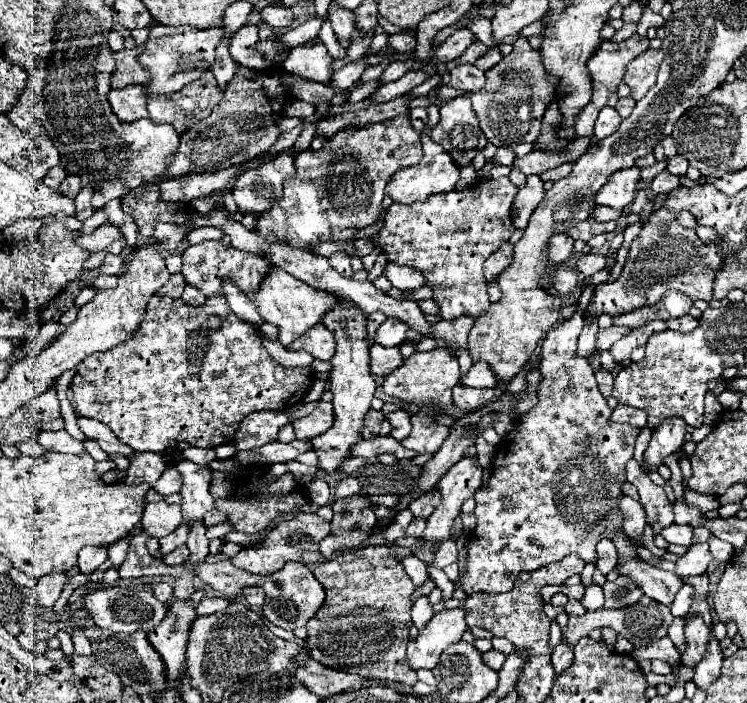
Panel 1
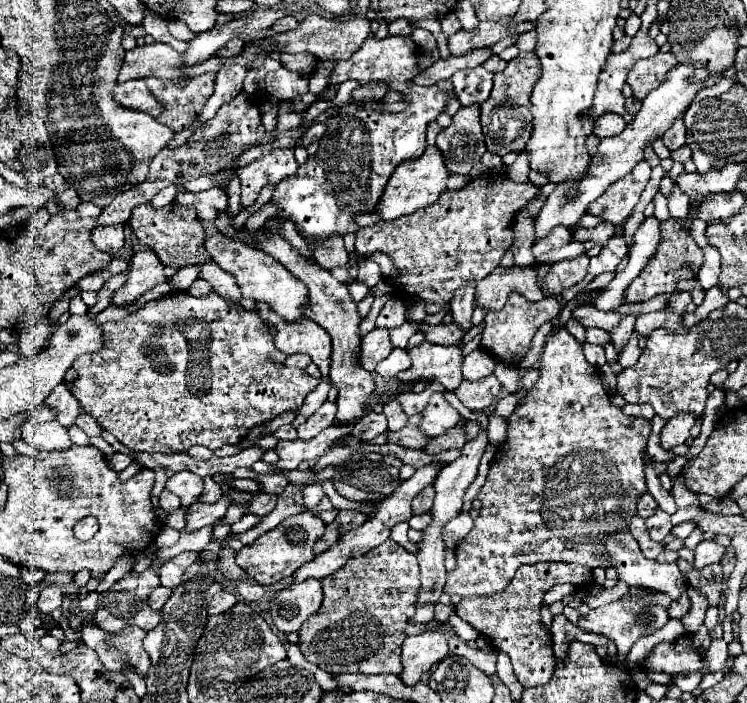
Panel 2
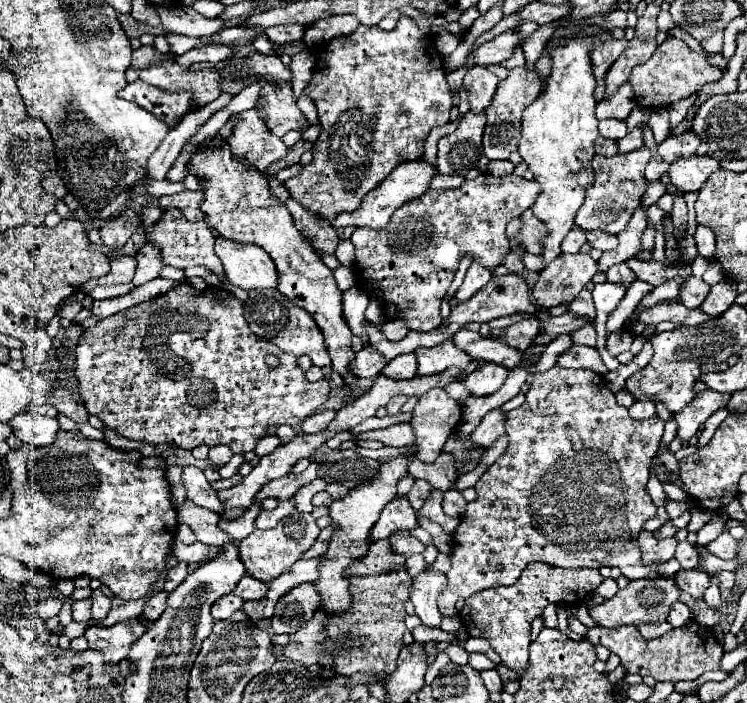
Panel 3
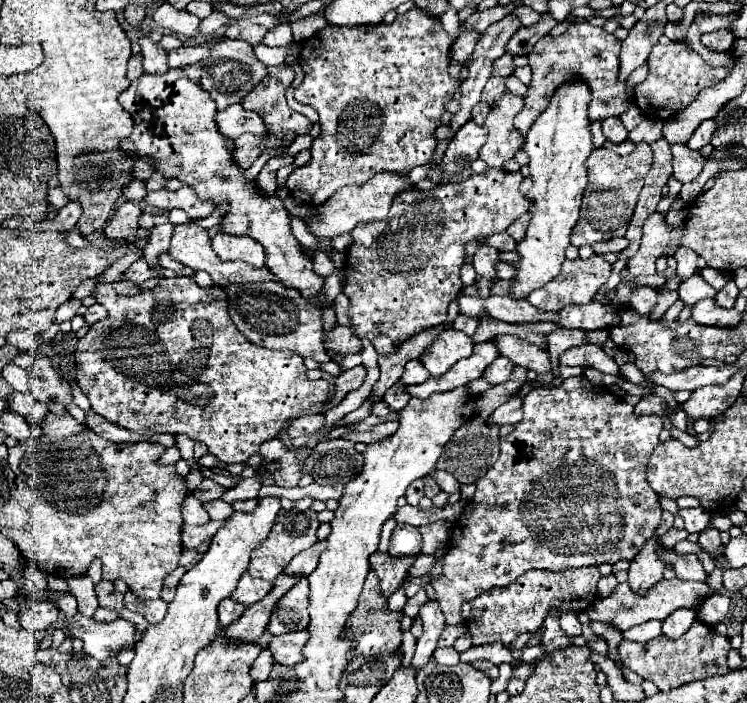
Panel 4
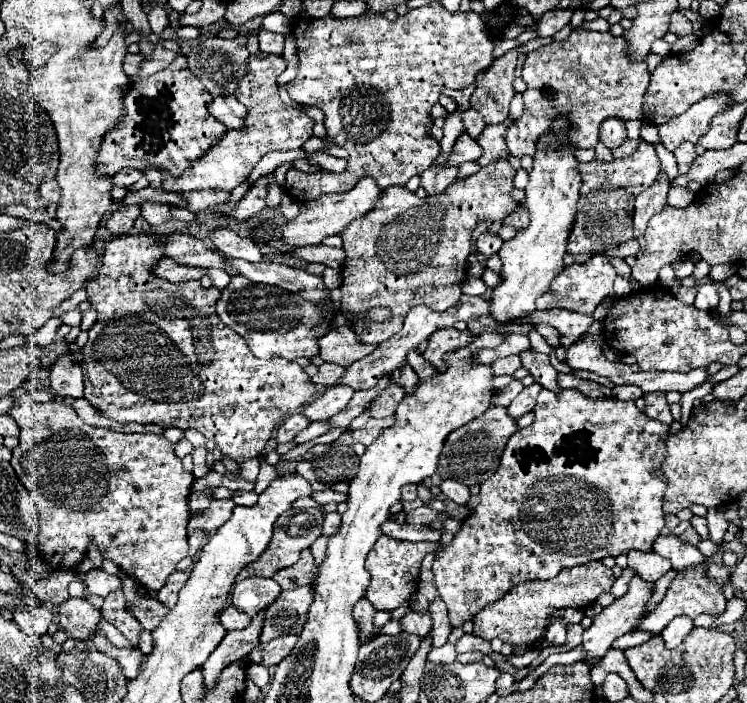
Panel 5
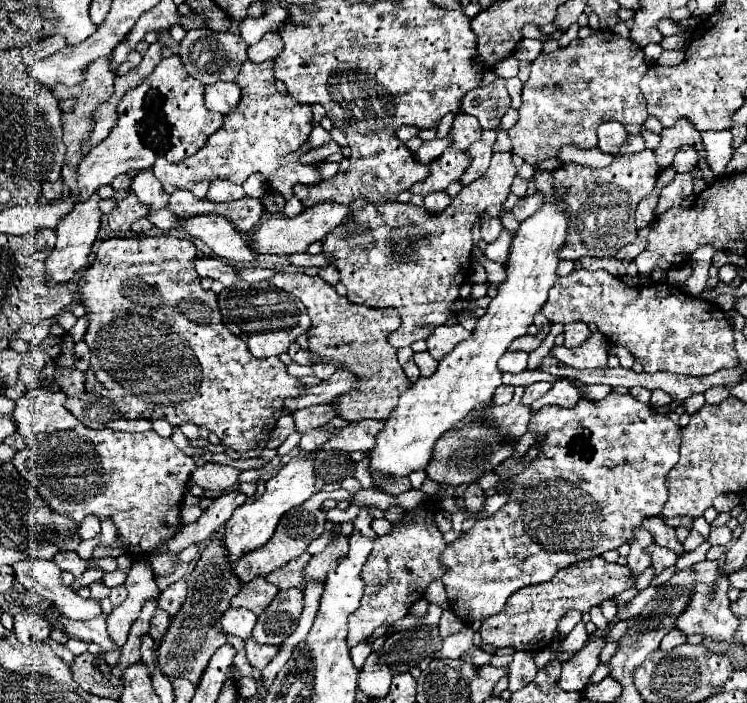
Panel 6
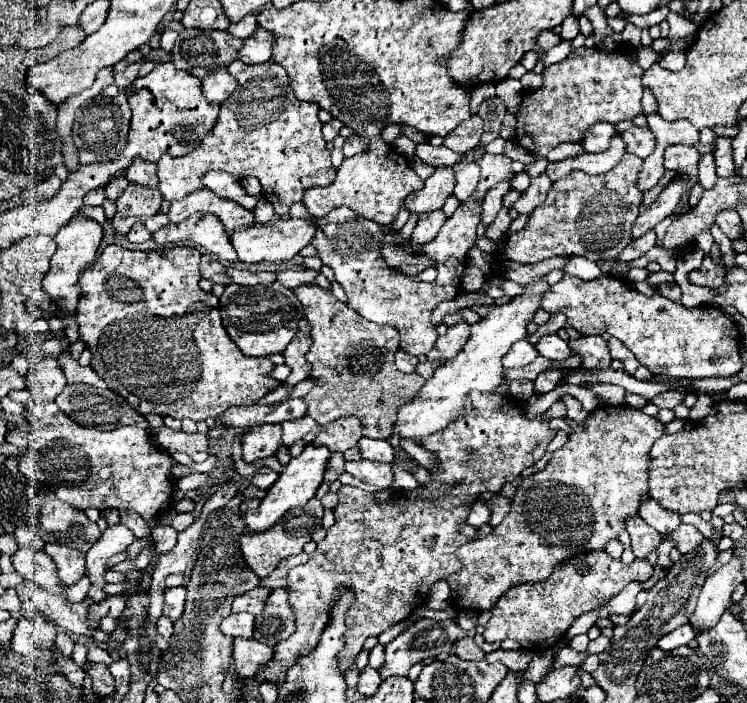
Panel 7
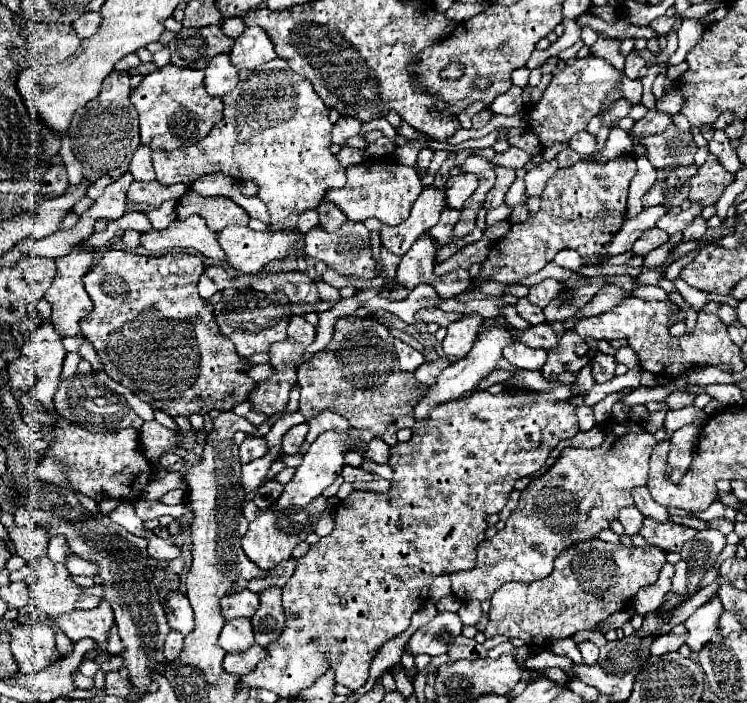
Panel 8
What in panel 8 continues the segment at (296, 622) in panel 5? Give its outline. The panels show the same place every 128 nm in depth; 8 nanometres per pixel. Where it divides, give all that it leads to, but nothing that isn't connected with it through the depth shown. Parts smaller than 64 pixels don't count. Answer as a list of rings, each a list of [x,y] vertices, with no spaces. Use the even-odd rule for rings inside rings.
[[[278,586],[260,592],[260,608],[250,618],[250,622],[254,628],[256,644],[262,648],[276,640],[276,636],[280,636],[286,624],[286,616],[282,610],[282,590]]]

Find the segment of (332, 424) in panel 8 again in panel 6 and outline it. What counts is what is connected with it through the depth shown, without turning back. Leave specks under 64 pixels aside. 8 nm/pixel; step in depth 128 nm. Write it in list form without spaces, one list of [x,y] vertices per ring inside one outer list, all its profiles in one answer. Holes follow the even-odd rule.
[[[360,420],[352,422],[346,428],[338,428],[330,438],[320,446],[320,450],[342,450],[342,452],[368,452],[376,444],[378,432],[384,428],[384,422],[378,420]]]

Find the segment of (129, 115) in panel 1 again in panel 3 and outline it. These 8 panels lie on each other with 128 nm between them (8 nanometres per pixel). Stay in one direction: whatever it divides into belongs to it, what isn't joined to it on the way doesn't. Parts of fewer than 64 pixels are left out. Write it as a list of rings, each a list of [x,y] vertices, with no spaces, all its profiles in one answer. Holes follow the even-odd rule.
[[[136,80],[118,92],[124,100],[134,100],[144,110],[152,112],[160,118],[168,128],[174,128],[188,112],[192,112],[192,96],[188,92],[164,92],[160,88],[152,88],[142,80]]]

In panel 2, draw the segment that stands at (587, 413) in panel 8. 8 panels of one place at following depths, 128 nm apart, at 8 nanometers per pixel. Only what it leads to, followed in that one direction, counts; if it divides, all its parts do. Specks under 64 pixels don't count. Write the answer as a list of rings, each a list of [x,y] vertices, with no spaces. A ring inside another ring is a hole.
[[[440,324],[440,326],[420,326],[420,332],[426,334],[426,340],[442,346],[458,346],[464,340],[464,330],[456,328],[456,324]]]

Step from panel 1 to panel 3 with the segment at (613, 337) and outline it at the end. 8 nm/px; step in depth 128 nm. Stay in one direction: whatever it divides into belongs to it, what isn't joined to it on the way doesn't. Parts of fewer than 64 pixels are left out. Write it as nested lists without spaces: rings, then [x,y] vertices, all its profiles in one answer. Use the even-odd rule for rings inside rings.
[[[586,324],[574,332],[570,332],[572,344],[582,344],[582,346],[596,346],[596,330],[592,324]]]

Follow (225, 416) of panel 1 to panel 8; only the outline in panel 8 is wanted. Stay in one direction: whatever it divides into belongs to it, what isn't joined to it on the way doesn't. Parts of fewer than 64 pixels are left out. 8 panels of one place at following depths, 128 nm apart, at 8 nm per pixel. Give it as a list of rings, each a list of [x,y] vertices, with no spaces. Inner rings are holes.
[[[106,250],[102,254],[102,258],[96,262],[96,266],[84,276],[84,286],[86,286],[86,292],[88,296],[92,298],[94,302],[94,310],[88,318],[84,318],[80,322],[80,328],[82,328],[82,336],[86,336],[92,346],[96,348],[100,360],[104,362],[104,370],[106,374],[120,382],[122,386],[130,388],[140,400],[148,402],[152,408],[160,408],[164,410],[166,414],[170,416],[190,416],[192,412],[198,412],[198,414],[206,414],[210,410],[232,410],[236,404],[248,400],[248,394],[250,390],[254,388],[254,380],[250,376],[246,376],[242,370],[248,368],[250,364],[244,362],[242,356],[236,354],[234,350],[234,344],[230,342],[230,338],[226,338],[220,330],[218,330],[218,324],[216,324],[216,318],[214,318],[214,306],[208,304],[206,300],[202,300],[198,296],[198,290],[196,290],[196,284],[198,284],[198,278],[202,276],[204,272],[204,262],[194,256],[194,254],[164,254],[160,258],[156,256],[138,256],[138,254],[130,254],[130,252],[122,252],[122,250]]]

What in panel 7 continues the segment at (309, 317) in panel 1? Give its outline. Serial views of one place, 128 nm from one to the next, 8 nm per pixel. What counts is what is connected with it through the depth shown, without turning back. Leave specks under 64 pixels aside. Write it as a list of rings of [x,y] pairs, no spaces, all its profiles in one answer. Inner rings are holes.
[[[192,214],[180,224],[166,224],[152,234],[152,240],[160,248],[170,248],[178,244],[194,244],[202,250],[216,254],[224,262],[236,260],[236,250],[230,244],[230,236],[222,222],[212,214]]]

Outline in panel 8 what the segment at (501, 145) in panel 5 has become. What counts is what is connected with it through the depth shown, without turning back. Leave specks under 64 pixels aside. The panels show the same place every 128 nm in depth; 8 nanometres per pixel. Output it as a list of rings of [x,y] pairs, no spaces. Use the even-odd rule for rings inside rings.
[[[474,174],[450,176],[446,184],[446,206],[462,210],[462,204],[466,202],[468,196],[472,196],[476,186],[478,186],[478,180]]]

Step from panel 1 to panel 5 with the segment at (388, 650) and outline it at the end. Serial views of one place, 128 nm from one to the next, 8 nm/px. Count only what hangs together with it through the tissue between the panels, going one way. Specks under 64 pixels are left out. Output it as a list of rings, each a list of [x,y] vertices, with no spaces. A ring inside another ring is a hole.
[[[362,598],[362,600],[358,600],[358,604],[354,606],[354,618],[356,618],[356,622],[358,622],[358,630],[360,630],[360,638],[364,638],[364,636],[368,636],[370,632],[372,632],[372,618],[374,618],[374,614],[376,614],[376,610],[372,608],[372,604],[366,600],[366,598]],[[280,636],[272,642],[266,644],[258,644],[252,648],[252,652],[248,654],[248,660],[252,664],[262,664],[266,668],[270,666],[278,666],[294,648],[298,636]]]

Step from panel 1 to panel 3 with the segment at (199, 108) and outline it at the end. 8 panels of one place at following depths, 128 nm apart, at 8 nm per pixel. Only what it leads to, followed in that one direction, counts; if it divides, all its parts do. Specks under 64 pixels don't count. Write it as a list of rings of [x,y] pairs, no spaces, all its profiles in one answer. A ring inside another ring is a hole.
[[[172,60],[156,62],[148,70],[140,72],[140,80],[164,88],[168,92],[178,92],[178,90],[188,90],[194,94],[194,102],[198,108],[206,106],[208,102],[216,100],[220,96],[220,76],[218,72],[210,68],[194,70],[194,68],[180,68]]]

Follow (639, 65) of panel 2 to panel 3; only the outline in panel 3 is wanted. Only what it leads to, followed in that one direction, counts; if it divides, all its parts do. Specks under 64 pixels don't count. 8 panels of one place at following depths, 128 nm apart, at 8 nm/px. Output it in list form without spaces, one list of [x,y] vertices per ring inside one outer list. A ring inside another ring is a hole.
[[[668,38],[664,44],[660,44],[656,48],[654,56],[648,62],[644,62],[632,70],[630,84],[636,92],[638,104],[642,108],[666,108],[678,100],[692,96],[704,84],[720,80],[720,76],[722,76],[722,70],[710,66],[706,62],[706,58],[702,54],[690,50],[686,42],[682,42],[680,38]]]

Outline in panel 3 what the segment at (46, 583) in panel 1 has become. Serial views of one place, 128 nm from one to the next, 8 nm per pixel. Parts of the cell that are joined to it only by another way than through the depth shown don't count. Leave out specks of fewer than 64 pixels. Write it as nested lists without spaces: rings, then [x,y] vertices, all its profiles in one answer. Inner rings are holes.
[[[46,598],[46,600],[38,602],[36,614],[38,614],[38,618],[48,620],[48,618],[52,618],[52,616],[58,616],[60,608],[62,608],[62,600],[60,600],[60,598]]]

